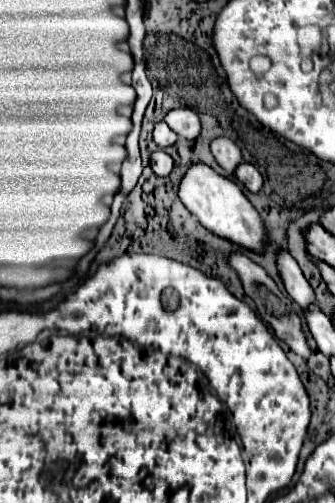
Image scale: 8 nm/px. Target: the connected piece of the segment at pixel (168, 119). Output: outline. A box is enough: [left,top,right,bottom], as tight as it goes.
[165,107,201,139]

